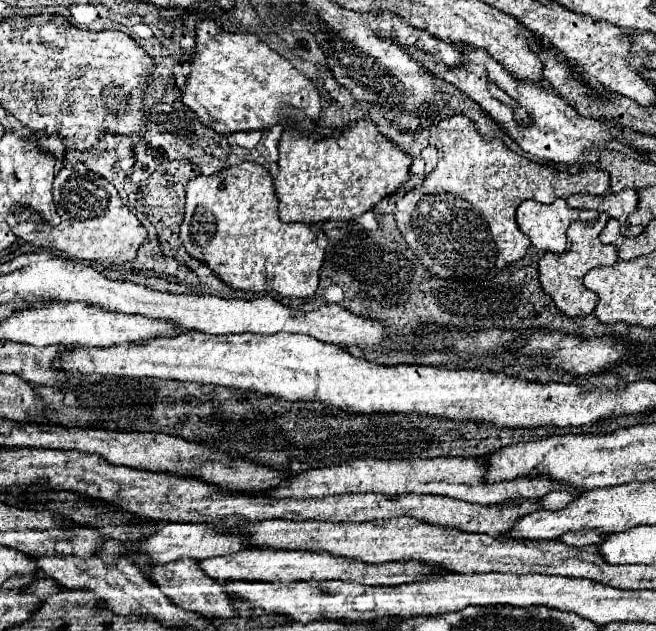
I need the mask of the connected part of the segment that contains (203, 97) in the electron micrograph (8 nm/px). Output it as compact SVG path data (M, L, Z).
M210 18L198 20L190 68L186 88L182 90L182 102L200 116L204 126L210 126L218 134L266 130L282 120L284 106L300 108L312 120L320 118L316 86L250 32L224 32Z

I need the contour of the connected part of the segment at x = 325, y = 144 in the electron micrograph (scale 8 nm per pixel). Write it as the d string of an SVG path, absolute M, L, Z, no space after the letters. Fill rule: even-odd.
M372 120L352 122L334 136L284 130L278 150L280 158L274 192L278 196L278 216L284 222L316 224L358 218L408 180L412 162L404 150L378 132Z

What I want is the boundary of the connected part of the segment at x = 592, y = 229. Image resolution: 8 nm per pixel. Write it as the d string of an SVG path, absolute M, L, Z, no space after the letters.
M600 214L596 218L596 222L572 222L568 228L568 250L562 254L546 252L538 262L540 282L542 282L544 292L554 300L558 310L562 310L568 316L588 316L594 312L594 308L598 304L598 296L584 288L582 278L588 274L588 270L592 270L596 266L614 264L618 260L616 246L602 244L598 238L602 228L606 226L606 222L608 222L606 214Z

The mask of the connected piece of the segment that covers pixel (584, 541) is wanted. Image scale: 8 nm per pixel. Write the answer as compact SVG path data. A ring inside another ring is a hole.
M568 532L564 536L560 536L560 542L564 542L566 546L590 546L590 544L600 544L600 540L604 540L604 536L608 534L602 534L602 532Z

